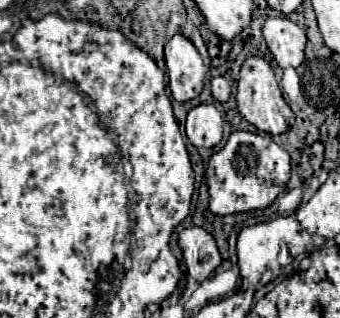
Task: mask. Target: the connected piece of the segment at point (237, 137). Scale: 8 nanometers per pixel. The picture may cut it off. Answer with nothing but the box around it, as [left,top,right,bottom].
[206,131,290,215]

